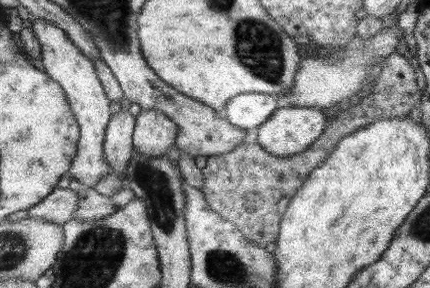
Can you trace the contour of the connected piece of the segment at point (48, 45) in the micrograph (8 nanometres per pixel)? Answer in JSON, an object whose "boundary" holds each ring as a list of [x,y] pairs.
{"boundary":[[[33,19],[33,23],[34,31],[40,38],[45,69],[67,91],[68,99],[71,100],[72,109],[83,131],[71,175],[78,182],[96,188],[106,175],[114,172],[114,166],[106,158],[105,149],[108,129],[113,119],[112,99],[104,87],[103,80],[100,79],[96,63],[74,44],[67,31],[44,19]]]}

